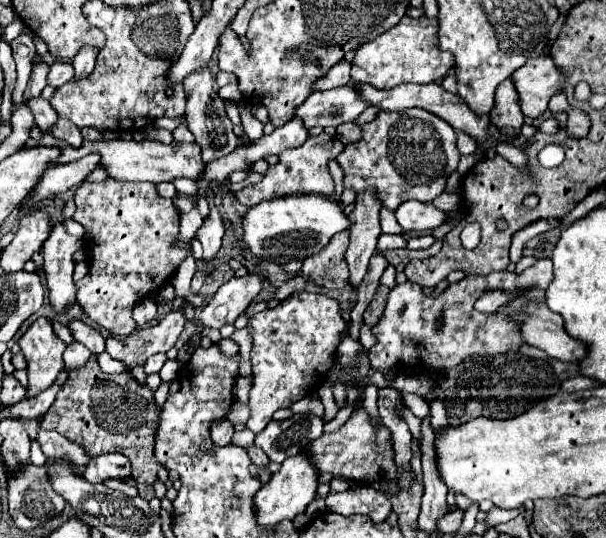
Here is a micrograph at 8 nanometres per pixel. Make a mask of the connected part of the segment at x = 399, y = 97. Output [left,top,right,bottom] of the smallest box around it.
[351,82,527,170]

